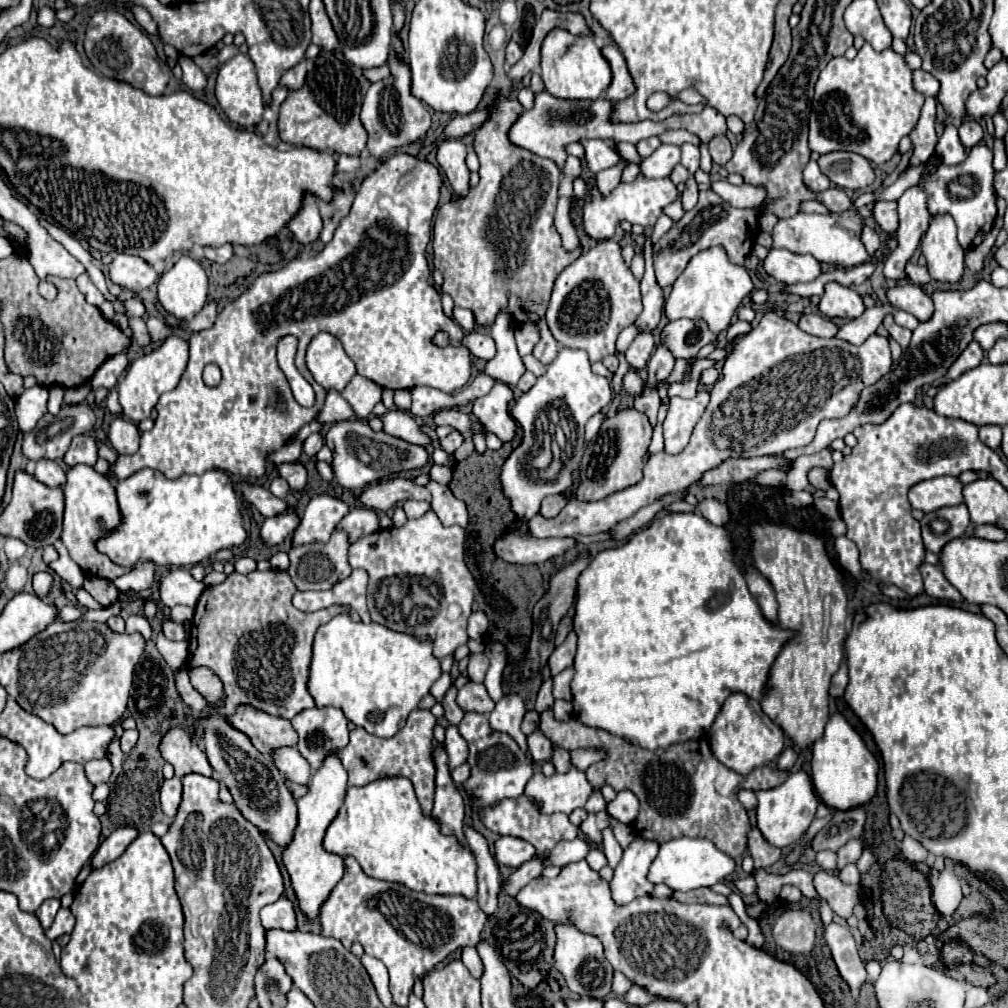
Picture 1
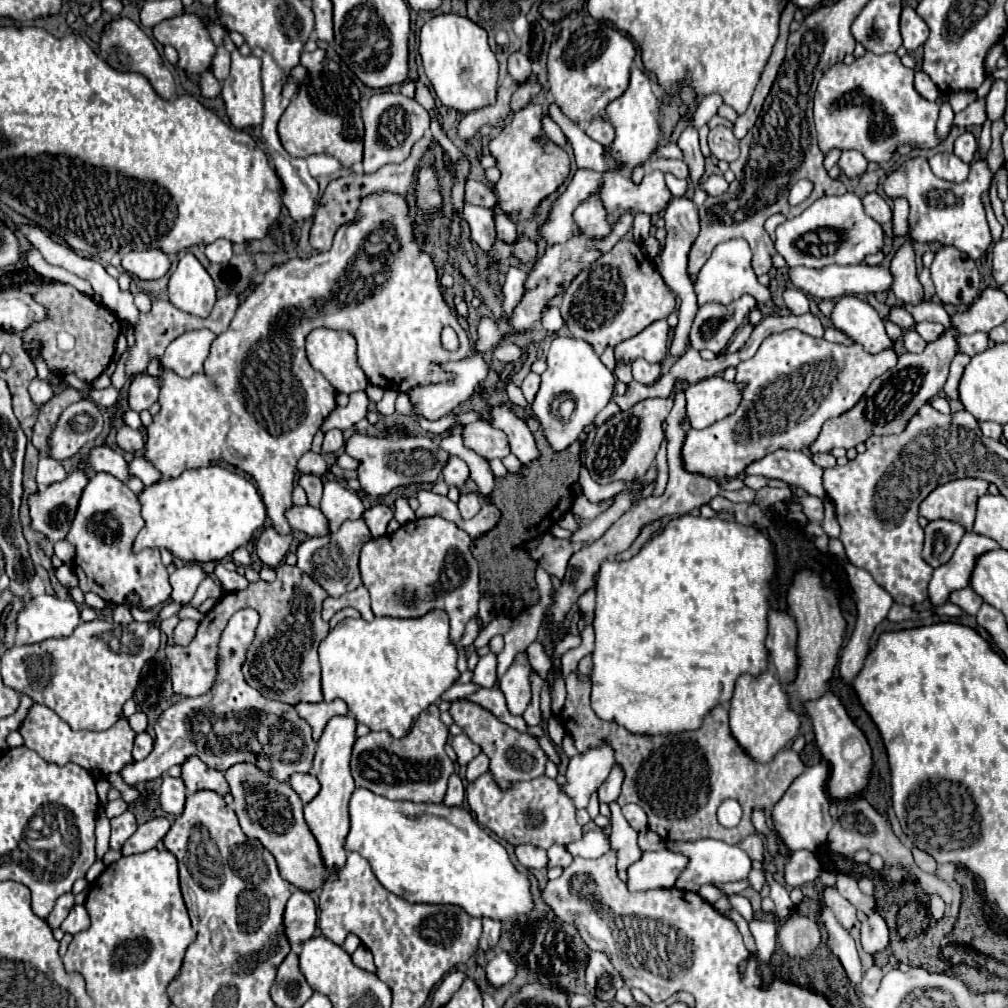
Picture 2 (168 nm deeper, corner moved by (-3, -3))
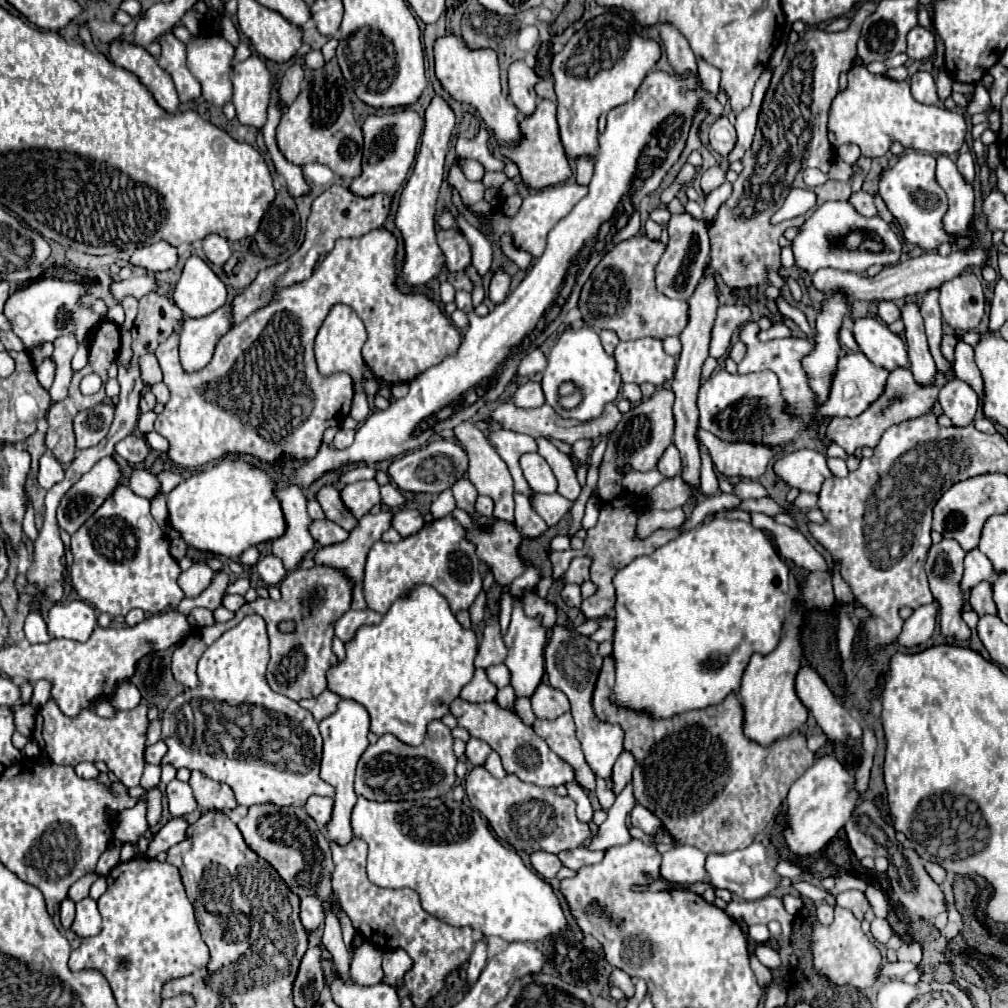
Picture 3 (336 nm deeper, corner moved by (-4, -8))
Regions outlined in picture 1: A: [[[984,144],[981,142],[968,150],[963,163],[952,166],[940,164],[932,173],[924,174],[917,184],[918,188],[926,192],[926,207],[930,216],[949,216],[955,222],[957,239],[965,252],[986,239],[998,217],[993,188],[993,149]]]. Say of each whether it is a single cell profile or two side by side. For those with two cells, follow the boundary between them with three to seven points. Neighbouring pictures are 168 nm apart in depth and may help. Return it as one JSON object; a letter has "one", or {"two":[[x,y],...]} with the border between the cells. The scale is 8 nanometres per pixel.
{"A":"one"}

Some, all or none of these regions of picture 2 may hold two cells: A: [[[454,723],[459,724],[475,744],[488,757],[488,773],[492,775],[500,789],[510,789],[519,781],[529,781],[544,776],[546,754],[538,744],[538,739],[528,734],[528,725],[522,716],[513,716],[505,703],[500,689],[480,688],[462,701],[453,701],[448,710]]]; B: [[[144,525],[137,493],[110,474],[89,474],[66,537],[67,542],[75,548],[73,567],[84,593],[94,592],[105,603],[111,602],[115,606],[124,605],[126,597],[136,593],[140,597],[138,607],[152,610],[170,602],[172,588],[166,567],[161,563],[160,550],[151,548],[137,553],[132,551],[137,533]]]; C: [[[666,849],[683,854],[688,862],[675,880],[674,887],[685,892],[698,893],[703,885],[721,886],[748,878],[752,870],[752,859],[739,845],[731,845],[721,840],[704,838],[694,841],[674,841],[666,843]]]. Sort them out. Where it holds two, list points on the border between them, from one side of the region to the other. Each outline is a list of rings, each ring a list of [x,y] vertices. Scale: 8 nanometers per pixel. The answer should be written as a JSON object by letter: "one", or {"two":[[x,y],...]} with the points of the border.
{"A":{"two":[[463,700],[480,705],[510,727],[527,733]]},"B":"one","C":"one"}

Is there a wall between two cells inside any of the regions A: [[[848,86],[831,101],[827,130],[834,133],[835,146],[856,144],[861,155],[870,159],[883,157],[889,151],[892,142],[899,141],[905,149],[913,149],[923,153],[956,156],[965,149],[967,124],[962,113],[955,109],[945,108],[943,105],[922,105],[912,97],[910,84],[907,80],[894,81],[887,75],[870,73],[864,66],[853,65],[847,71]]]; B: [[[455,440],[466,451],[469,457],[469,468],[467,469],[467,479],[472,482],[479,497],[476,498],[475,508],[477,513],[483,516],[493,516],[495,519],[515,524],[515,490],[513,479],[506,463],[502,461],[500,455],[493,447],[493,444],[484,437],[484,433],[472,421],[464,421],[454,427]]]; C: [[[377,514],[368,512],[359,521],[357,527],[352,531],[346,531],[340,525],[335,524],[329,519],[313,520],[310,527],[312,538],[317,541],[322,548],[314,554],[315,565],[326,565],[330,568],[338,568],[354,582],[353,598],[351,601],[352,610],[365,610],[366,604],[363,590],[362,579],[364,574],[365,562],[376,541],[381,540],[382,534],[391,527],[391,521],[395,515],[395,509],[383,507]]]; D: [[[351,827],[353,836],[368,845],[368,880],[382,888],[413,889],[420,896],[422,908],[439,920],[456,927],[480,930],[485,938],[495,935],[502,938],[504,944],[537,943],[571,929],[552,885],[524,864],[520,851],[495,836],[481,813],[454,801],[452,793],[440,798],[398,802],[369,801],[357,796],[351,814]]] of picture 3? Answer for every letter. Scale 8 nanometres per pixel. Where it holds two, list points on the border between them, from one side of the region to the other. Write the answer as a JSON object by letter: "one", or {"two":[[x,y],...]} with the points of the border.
{"A":"one","B":{"two":[[479,496],[487,495],[493,501],[493,515]]},"C":{"two":[[350,532],[344,540],[322,546]]},"D":"one"}

